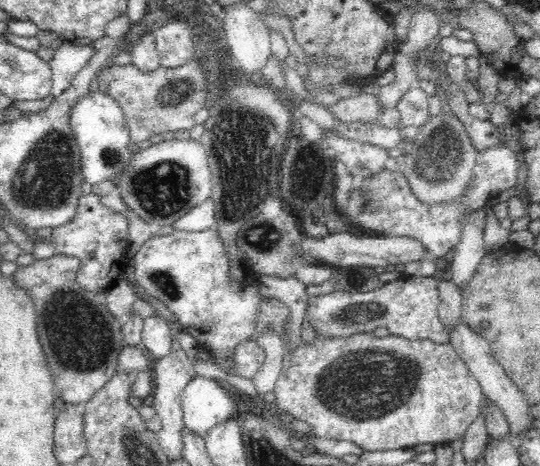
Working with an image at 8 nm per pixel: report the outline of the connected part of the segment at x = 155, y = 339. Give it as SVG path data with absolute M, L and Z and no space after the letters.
M160 316L147 317L143 321L141 342L155 360L170 353L172 338L166 320Z

